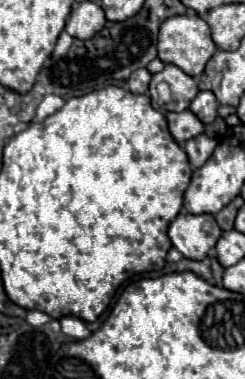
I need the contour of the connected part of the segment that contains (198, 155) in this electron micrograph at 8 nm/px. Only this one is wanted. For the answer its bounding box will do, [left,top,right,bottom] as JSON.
[183,133,219,169]

